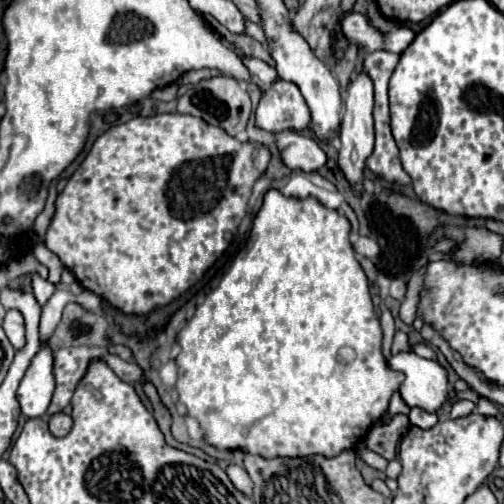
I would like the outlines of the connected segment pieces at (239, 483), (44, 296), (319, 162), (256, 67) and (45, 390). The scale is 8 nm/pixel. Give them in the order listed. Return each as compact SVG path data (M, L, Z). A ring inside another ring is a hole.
M229 464L229 466L227 466L227 476L229 476L229 480L235 484L235 488L237 488L237 490L241 490L245 496L251 496L253 482L249 480L249 474L245 472L245 468L243 468L243 466Z
M33 274L33 294L35 294L35 298L37 298L39 304L45 304L53 296L53 292L57 288L59 288L57 284L51 284L49 280L41 278L39 274Z
M289 132L285 136L277 134L277 144L285 166L289 166L291 170L313 172L323 168L327 162L327 156L317 144L317 140L299 132Z
M241 56L243 64L249 68L249 72L263 84L263 86L269 86L277 80L277 72L275 68L267 66L263 60L257 60L257 58L251 58L251 56Z
M43 344L43 348L33 358L33 362L31 362L29 370L25 372L25 376L19 384L19 390L17 390L17 400L19 400L23 416L27 416L27 418L45 416L53 390L55 390L53 354Z

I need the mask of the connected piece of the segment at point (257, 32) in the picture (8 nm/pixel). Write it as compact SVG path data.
M245 18L245 30L243 30L243 34L245 34L245 36L251 36L251 38L255 38L255 40L259 40L261 44L265 44L265 36L263 36L261 26L259 26L259 24L253 24L253 22L247 20L247 18Z

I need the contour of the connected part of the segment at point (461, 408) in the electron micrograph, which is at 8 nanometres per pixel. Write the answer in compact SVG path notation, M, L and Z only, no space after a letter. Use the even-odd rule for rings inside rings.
M459 400L459 402L455 402L453 404L453 408L451 408L451 418L463 418L463 416L467 416L467 414L471 414L473 412L473 408L475 408L475 404L473 402L467 402L467 400Z

